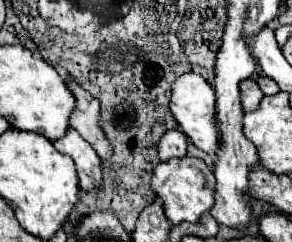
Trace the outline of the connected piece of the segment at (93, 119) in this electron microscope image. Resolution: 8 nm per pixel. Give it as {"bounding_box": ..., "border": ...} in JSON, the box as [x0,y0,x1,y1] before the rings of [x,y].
{"bounding_box":[67,82,113,160],"border":[[[67,82],[67,86],[75,96],[75,112],[71,114],[71,120],[69,120],[71,128],[75,128],[95,148],[101,160],[109,158],[113,154],[113,148],[99,126],[99,102],[79,84]]]}

